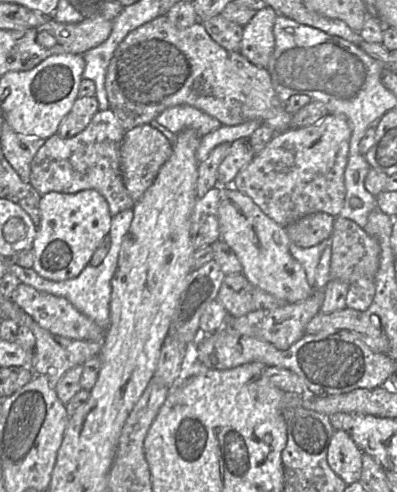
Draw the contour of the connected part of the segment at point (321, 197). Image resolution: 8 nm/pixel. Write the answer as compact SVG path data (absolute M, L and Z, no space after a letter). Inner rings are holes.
M331 113L315 124L276 133L253 160L238 172L231 185L249 196L268 217L283 227L315 212L337 217L344 205L344 171L351 134L348 120L344 116Z

